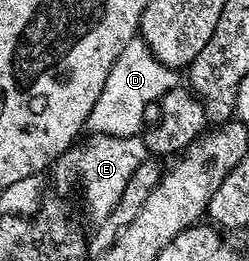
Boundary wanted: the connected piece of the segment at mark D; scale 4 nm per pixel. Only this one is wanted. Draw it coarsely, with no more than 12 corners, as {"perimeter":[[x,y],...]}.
{"perimeter":[[129,40],[85,131],[139,135],[144,106],[179,87],[175,69]]}

